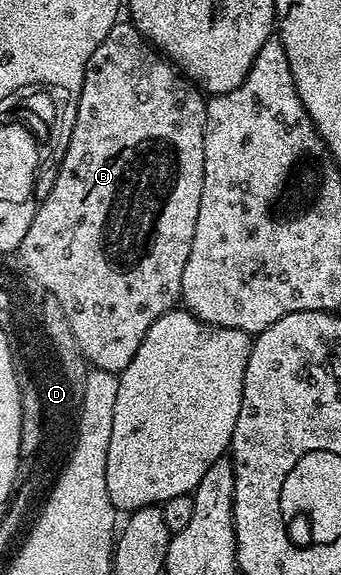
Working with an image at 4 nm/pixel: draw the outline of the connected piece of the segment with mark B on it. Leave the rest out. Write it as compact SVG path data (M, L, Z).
M117 20L116 25L98 43L98 51L90 55L90 63L86 63L86 75L82 79L82 91L78 99L78 107L74 111L70 128L66 133L65 157L61 161L54 187L50 187L50 195L46 195L37 204L36 214L30 223L30 231L26 231L26 239L22 239L18 250L24 269L30 269L44 281L45 285L55 290L57 297L64 303L71 317L72 327L76 331L89 366L110 371L117 375L134 359L134 351L146 339L146 331L154 327L154 319L166 315L177 308L182 287L182 271L186 271L186 259L190 259L190 243L194 243L194 223L198 223L198 203L202 203L202 183L204 182L204 128L208 107L203 92L193 82L185 79L153 46L145 41L136 26L127 20Z

